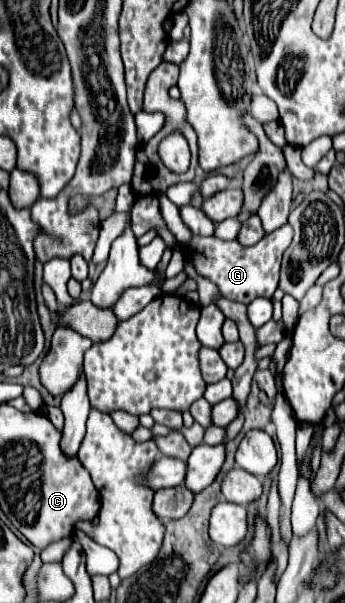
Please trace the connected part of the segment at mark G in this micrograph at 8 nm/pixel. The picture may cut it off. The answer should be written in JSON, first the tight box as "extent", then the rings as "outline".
{"extent":[182,224,292,304],"outline":[[[290,224],[278,228],[276,232],[264,236],[254,246],[240,246],[238,240],[224,242],[220,238],[204,238],[204,236],[192,236],[188,244],[182,246],[182,254],[186,262],[194,266],[194,270],[202,276],[214,282],[224,298],[248,304],[254,298],[272,298],[274,290],[278,288],[278,272],[284,250],[292,242],[292,228]]]}

